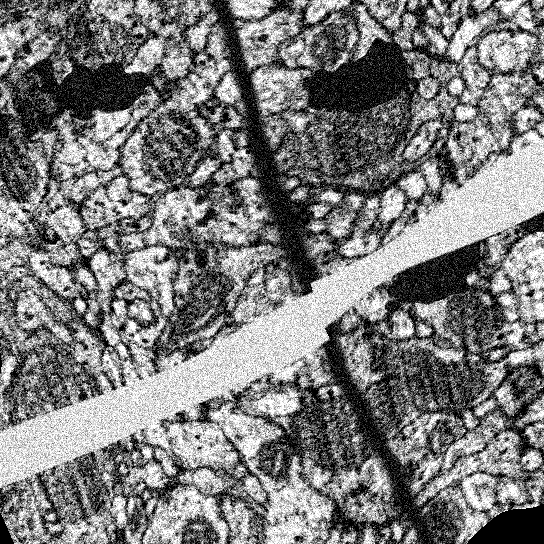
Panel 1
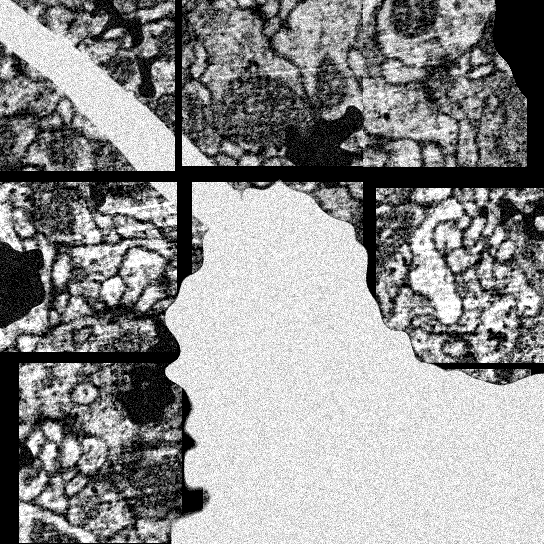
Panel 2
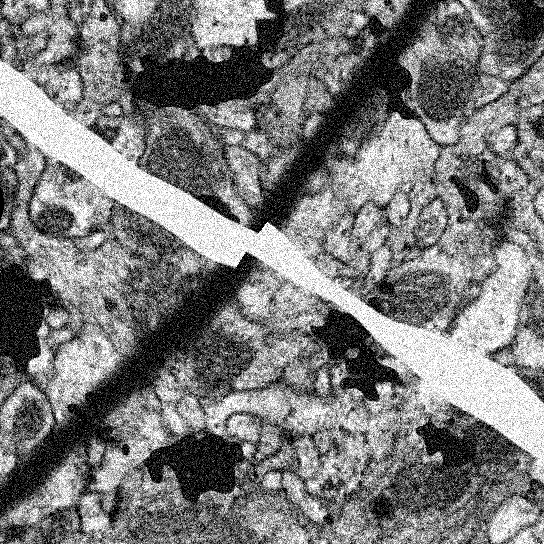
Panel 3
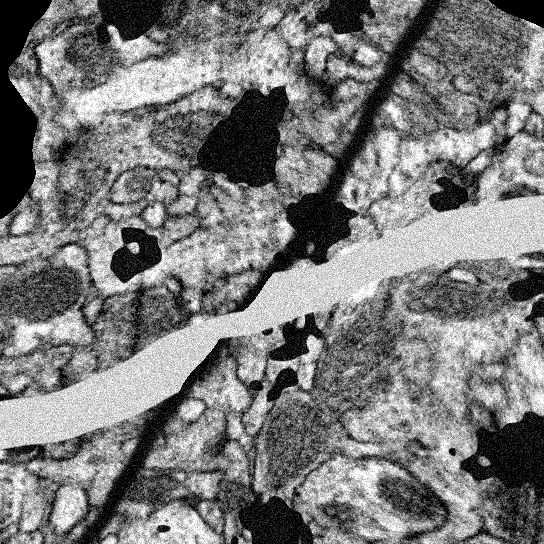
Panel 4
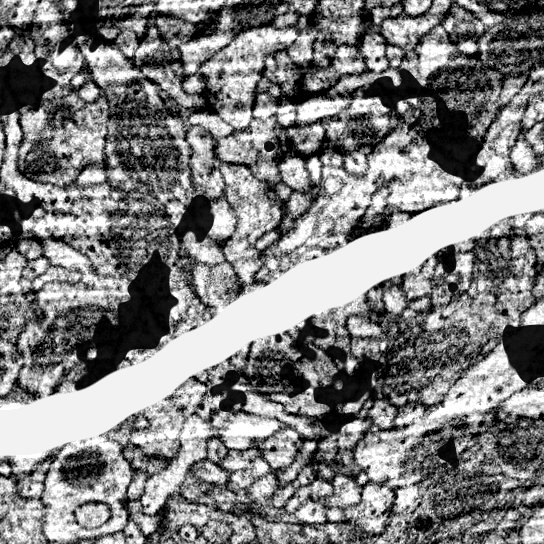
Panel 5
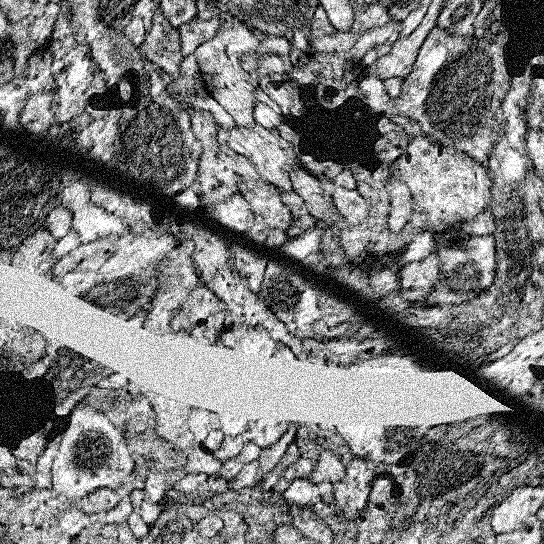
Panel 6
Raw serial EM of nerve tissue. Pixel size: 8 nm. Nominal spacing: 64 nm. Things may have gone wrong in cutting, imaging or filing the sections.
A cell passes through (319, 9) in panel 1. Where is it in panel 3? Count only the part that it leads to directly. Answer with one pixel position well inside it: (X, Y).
(493, 87)

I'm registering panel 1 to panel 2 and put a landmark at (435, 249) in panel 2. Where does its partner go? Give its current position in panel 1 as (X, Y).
(148, 297)

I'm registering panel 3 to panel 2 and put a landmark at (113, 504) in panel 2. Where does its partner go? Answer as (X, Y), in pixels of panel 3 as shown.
(453, 49)

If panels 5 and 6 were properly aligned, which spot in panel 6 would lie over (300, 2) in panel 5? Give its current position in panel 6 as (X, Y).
(291, 34)

